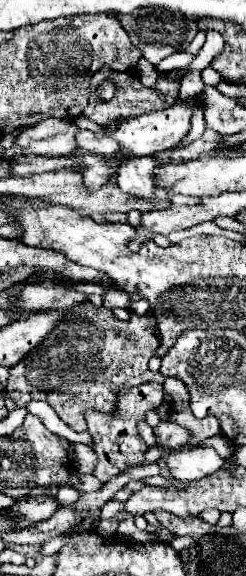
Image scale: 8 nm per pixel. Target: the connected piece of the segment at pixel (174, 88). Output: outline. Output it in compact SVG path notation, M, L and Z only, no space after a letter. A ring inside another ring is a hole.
M159 76L158 83L155 85L155 89L163 96L169 96L172 98L178 98L178 92L180 88L179 79L173 76ZM179 83L179 84L177 84Z

